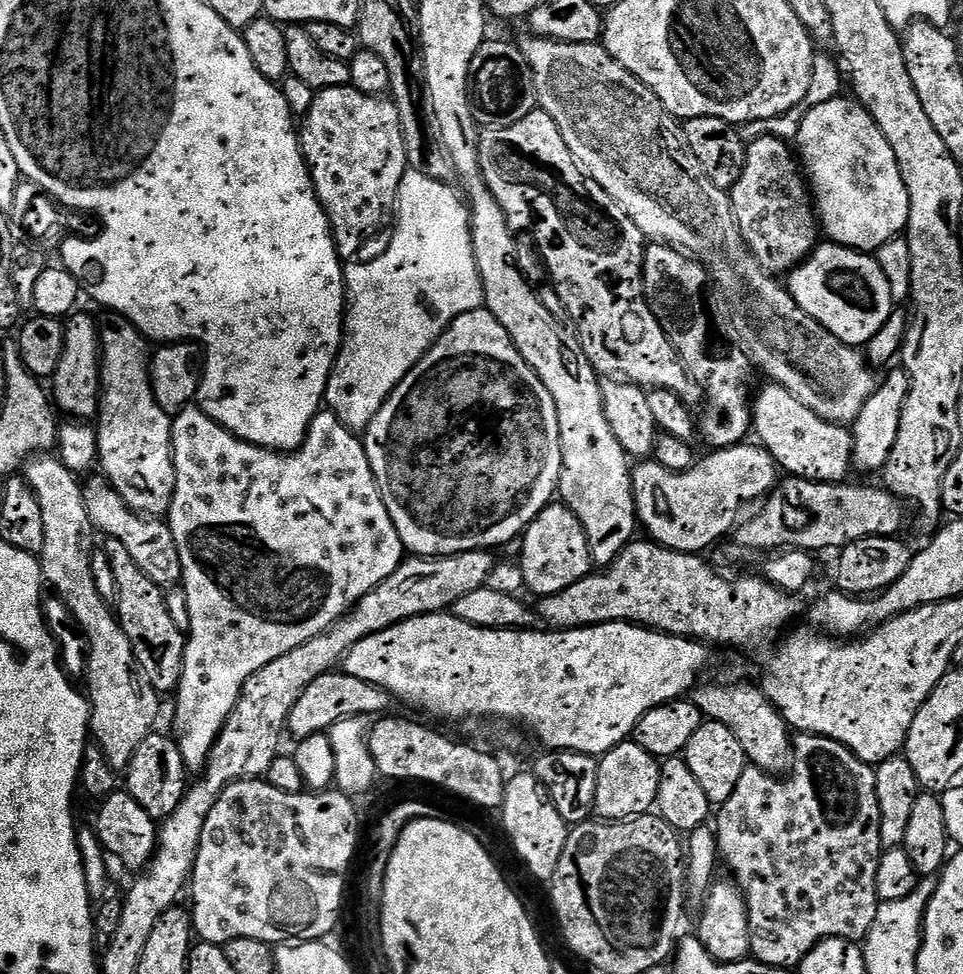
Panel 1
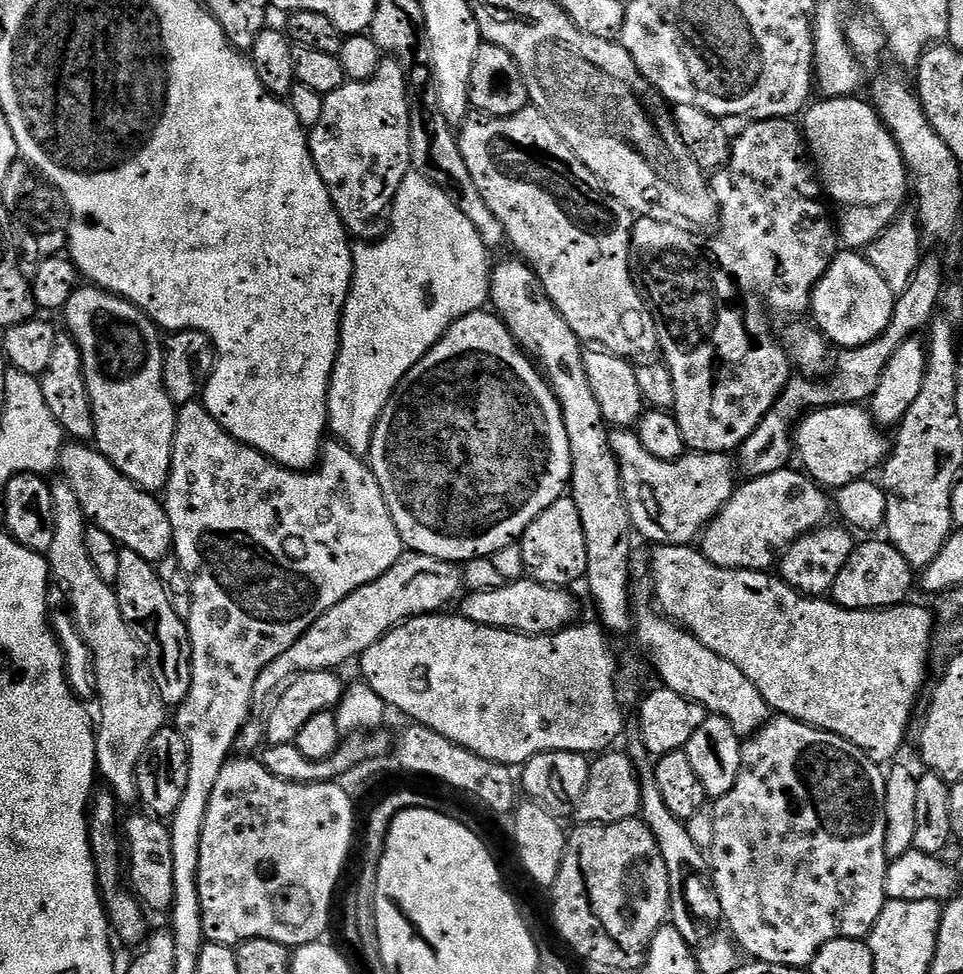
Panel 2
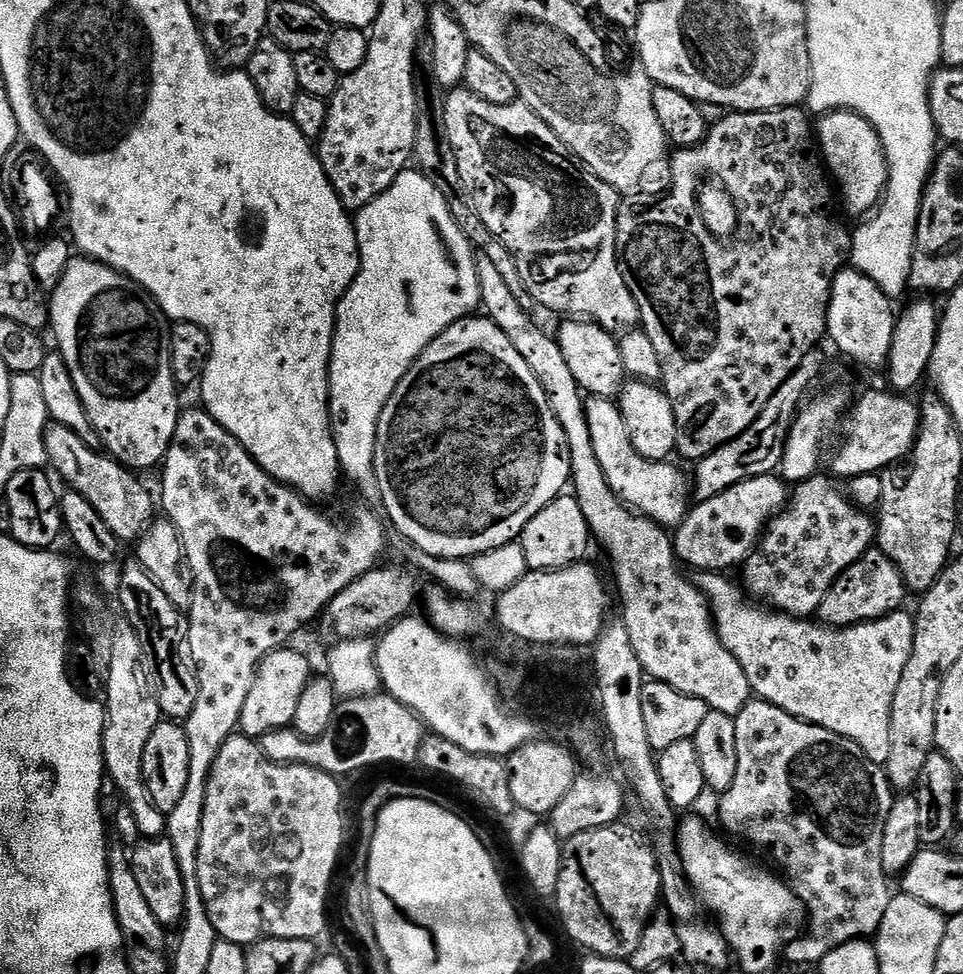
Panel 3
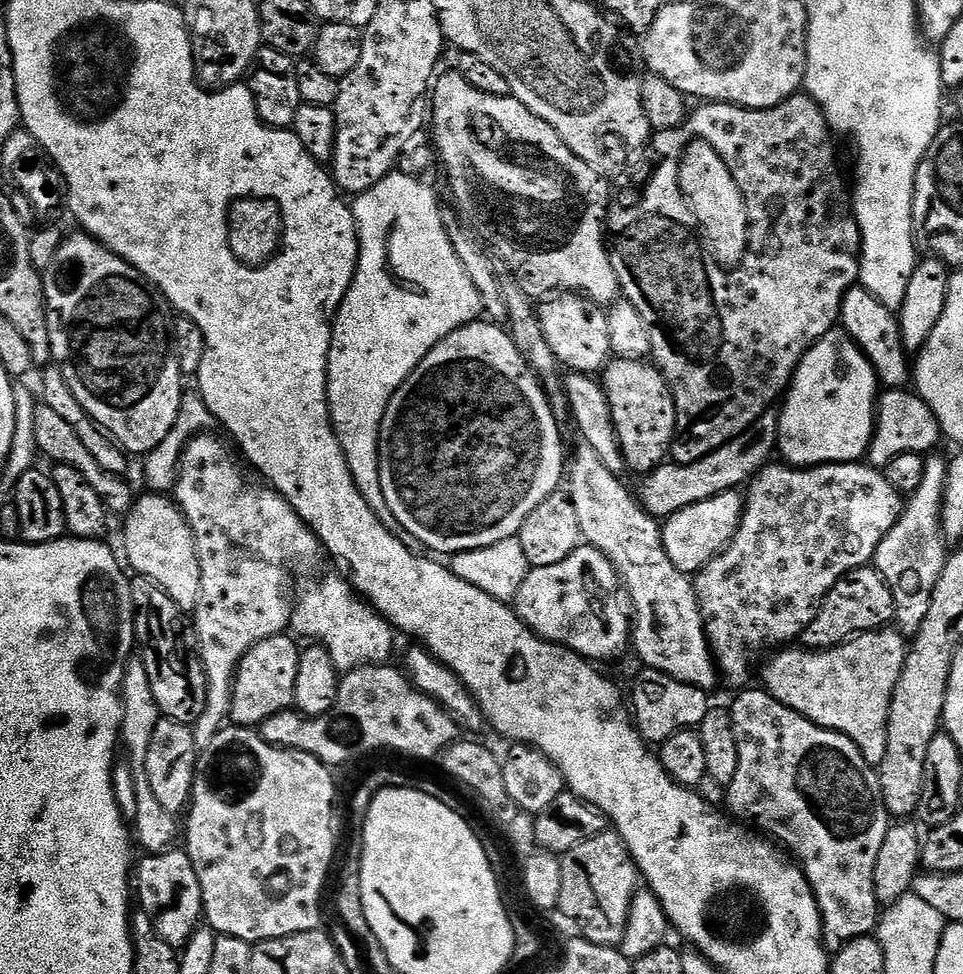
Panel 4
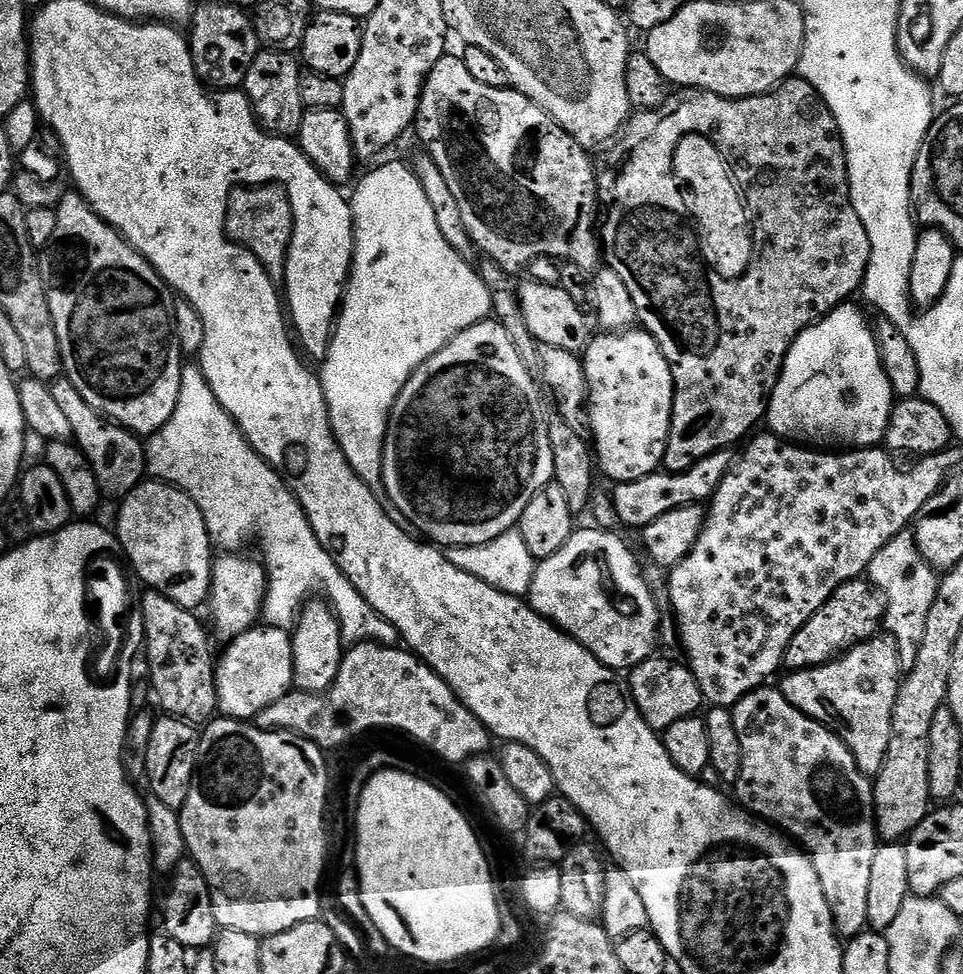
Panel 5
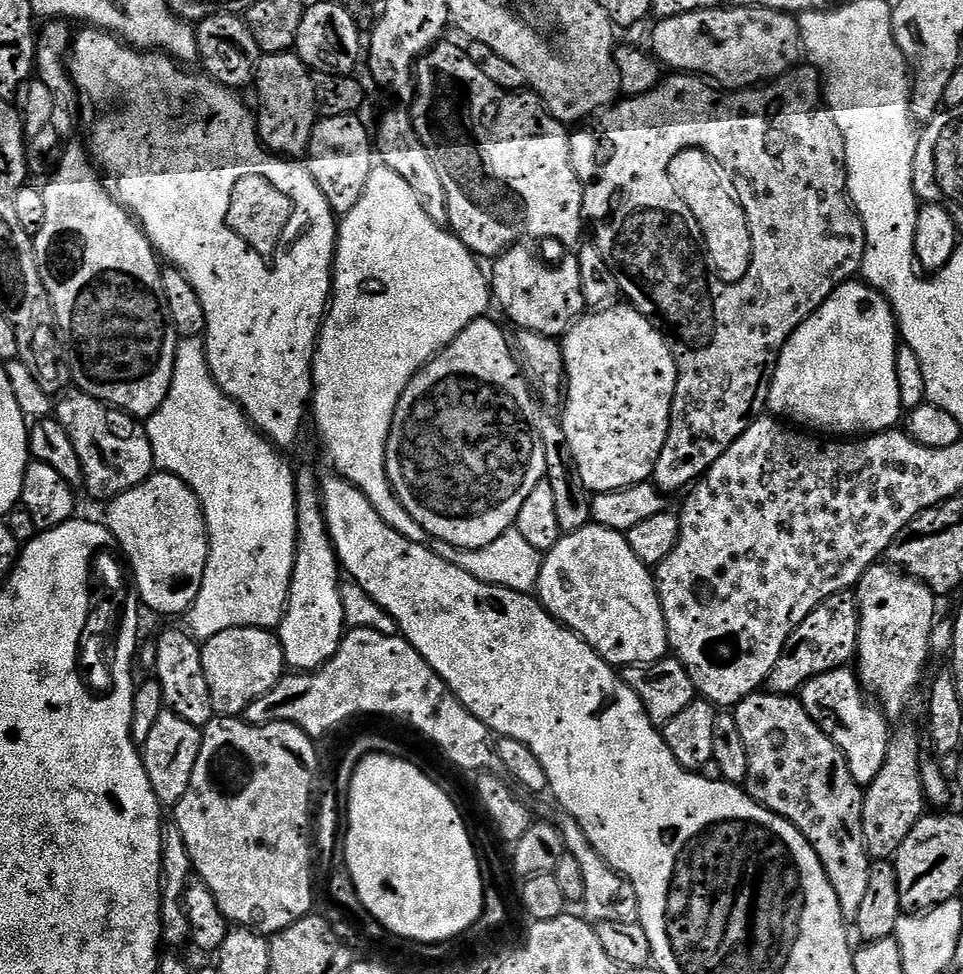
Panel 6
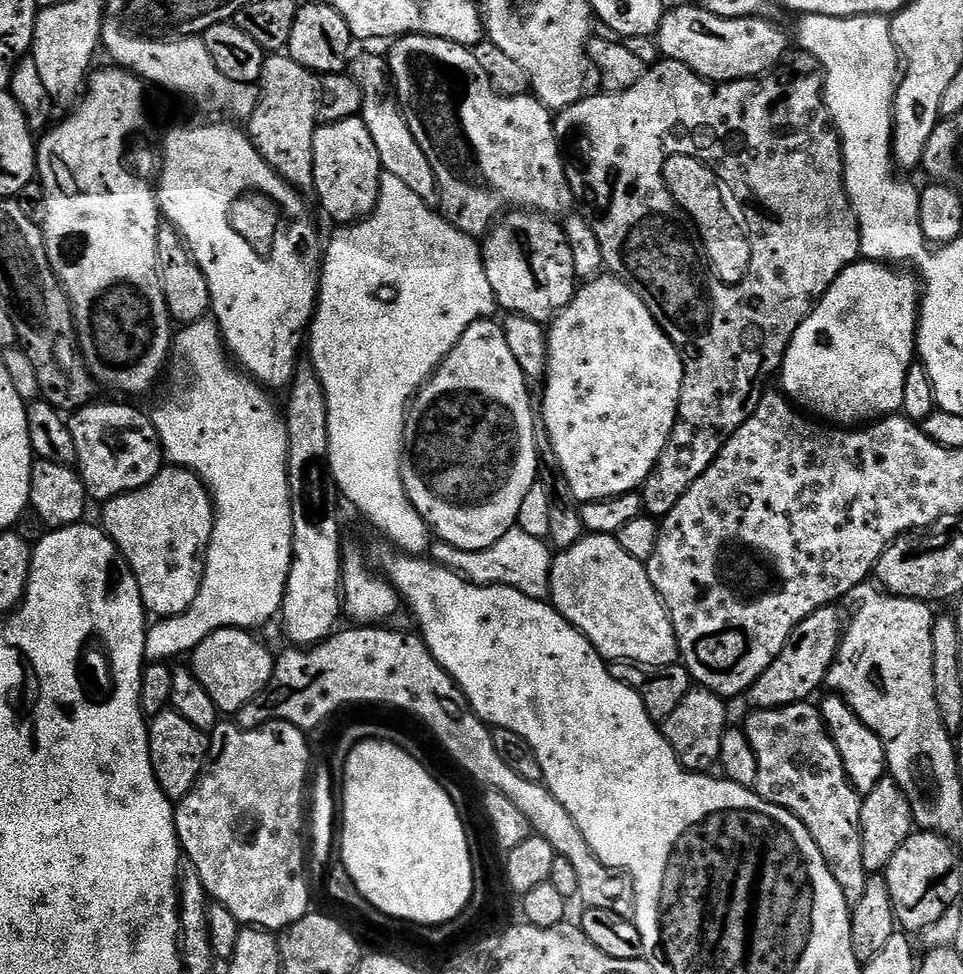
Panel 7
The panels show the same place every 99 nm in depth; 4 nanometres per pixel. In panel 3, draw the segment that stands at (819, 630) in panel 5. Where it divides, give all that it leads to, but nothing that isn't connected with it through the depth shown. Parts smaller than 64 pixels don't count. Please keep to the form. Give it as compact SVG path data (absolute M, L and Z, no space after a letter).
M873 546L866 554L862 554L862 558L858 558L858 562L854 562L854 566L847 568L837 578L830 590L826 590L826 598L822 598L820 603L818 620L829 628L849 628L855 624L865 624L901 611L905 607L904 596L906 597L904 579L898 566L894 566L894 562L886 558L879 546Z

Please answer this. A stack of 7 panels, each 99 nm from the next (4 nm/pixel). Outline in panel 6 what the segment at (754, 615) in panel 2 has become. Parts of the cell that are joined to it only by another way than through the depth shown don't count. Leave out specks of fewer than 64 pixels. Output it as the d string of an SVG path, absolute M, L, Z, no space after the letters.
M851 667L835 668L810 682L800 689L798 693L800 705L810 714L810 718L818 725L827 736L842 750L846 758L846 766L850 766L850 774L854 774L854 782L867 786L878 778L878 770L882 770L882 762L886 762L886 750L890 735L890 720L883 711L870 699L869 693L860 685L860 677Z

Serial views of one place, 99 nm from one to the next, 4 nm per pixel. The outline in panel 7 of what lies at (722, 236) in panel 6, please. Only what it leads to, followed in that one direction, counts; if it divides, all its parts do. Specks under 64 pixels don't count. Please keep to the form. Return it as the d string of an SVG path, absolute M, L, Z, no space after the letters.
M676 156L670 157L664 164L664 185L670 190L674 202L684 212L684 215L692 221L692 227L699 243L702 245L702 252L708 255L707 267L711 275L715 276L722 284L737 284L746 277L750 267L751 248L750 238L741 220L739 211L734 207L724 184L715 174L696 157Z

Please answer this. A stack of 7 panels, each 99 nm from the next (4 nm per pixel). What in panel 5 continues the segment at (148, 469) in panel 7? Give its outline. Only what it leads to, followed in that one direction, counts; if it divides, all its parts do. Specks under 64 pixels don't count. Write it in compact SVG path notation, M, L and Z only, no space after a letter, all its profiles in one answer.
M67 378L51 381L50 387L54 399L58 401L58 407L62 410L62 415L70 422L71 439L94 470L94 478L98 482L101 493L105 497L128 496L130 490L137 488L146 476L145 445L142 443L141 437L128 431L127 428L123 428L122 425L101 416L86 403L82 394L78 394L78 390L74 390L74 386Z

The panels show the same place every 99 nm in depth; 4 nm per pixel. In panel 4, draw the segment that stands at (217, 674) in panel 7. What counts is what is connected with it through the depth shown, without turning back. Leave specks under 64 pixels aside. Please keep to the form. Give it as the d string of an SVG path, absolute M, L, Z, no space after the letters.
M288 634L272 636L268 640L259 640L255 646L240 659L236 668L236 678L232 682L232 705L230 706L230 720L233 725L255 729L266 718L270 718L279 712L287 712L296 703L294 688L298 682L298 662L301 649L291 640Z

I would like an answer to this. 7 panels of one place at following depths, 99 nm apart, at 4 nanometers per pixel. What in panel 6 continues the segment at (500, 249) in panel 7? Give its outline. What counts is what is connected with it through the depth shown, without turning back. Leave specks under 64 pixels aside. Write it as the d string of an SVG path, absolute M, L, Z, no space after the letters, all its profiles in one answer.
M521 242L495 257L490 292L495 303L497 300L505 314L517 324L517 329L560 338L586 312L578 262L568 258L557 268L547 268L532 248L535 247Z

